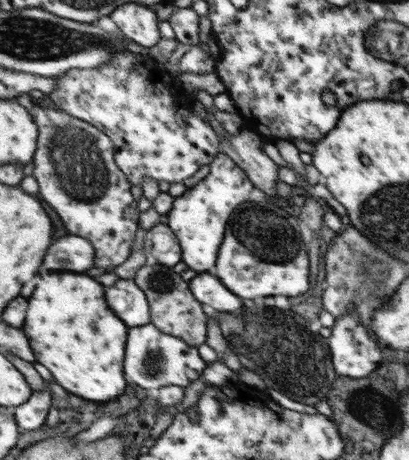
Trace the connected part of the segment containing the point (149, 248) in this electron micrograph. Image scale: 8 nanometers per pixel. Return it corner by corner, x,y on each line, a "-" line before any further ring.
158,223
146,233
145,251
150,260
173,267
183,262
184,251
179,238
168,224

